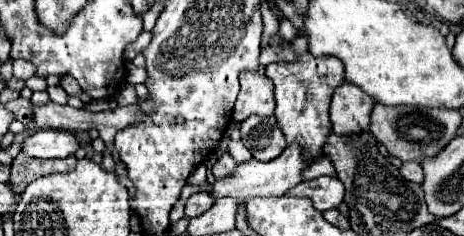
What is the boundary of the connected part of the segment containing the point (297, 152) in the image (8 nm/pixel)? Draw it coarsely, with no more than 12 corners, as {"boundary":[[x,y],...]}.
{"boundary":[[291,143],[267,163],[251,159],[211,195],[277,197],[303,181],[307,159]]}

